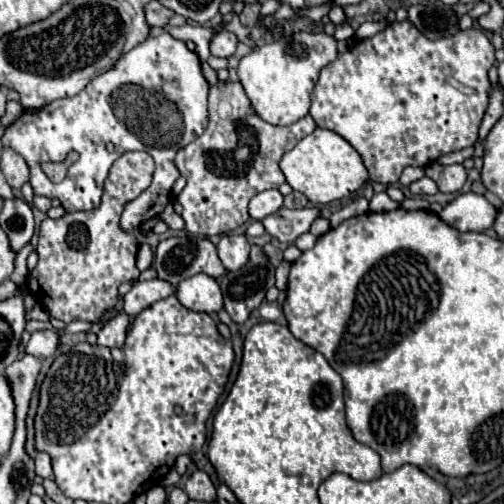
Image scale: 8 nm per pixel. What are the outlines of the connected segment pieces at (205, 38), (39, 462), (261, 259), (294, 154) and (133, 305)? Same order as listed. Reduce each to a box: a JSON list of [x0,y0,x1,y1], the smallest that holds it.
[[164,23,222,63],[34,453,52,479],[218,245,274,323],[280,127,370,205],[124,279,176,317]]

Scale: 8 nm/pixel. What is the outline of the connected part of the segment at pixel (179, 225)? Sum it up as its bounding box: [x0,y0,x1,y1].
[160,205,184,229]

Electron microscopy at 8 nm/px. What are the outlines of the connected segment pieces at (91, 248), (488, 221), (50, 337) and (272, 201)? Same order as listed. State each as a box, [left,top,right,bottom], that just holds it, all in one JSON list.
[[26,151,154,323],[438,193,496,231],[24,329,58,359],[250,189,282,219]]

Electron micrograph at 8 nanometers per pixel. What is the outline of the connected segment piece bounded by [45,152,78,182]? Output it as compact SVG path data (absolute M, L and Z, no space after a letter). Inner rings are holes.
M70 152L61 163L45 163L45 173L53 182L60 182L66 177L68 167L78 159L76 152Z

